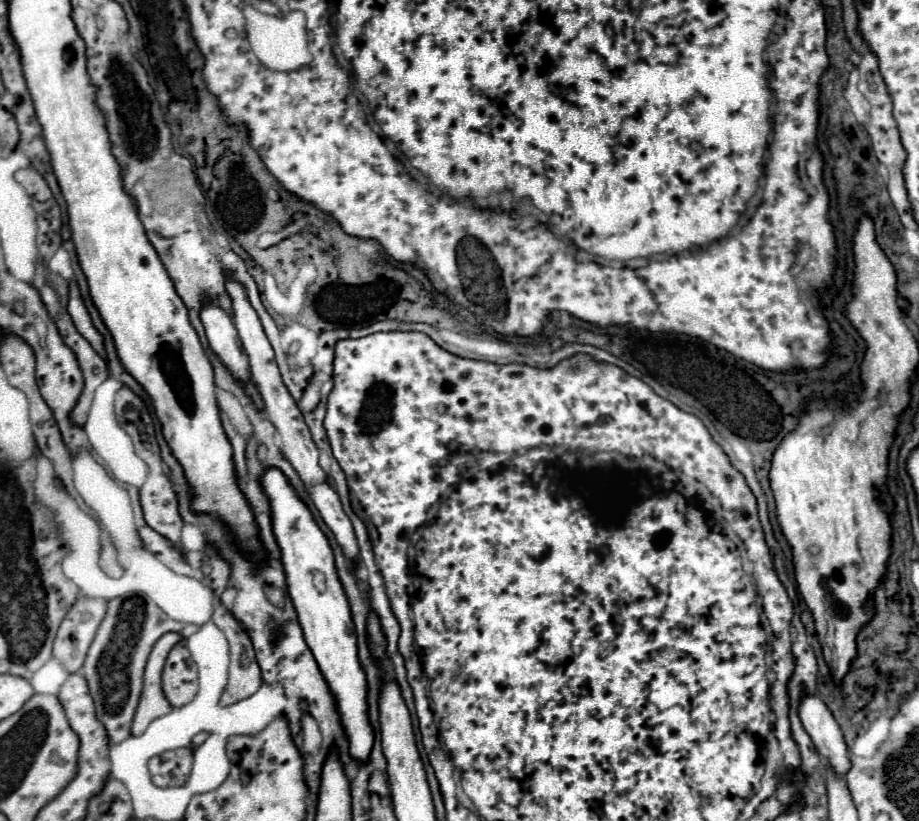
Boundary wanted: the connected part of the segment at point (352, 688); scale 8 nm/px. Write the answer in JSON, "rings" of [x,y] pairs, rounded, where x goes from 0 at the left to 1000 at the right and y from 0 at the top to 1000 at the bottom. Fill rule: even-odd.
{"rings":[[[292,571],[285,581],[287,600],[294,608],[296,622],[296,642],[300,659],[307,669],[307,686],[313,705],[313,725],[322,739],[324,756],[331,769],[333,786],[337,788],[357,837],[366,854],[366,866],[370,868],[370,878],[374,893],[381,905],[381,922],[390,929],[400,929],[403,915],[407,910],[407,888],[400,876],[400,832],[398,820],[390,805],[390,788],[387,788],[387,771],[385,759],[381,752],[379,730],[372,720],[372,713],[366,700],[363,676],[357,664],[355,652],[346,644],[339,632],[335,618],[326,610],[313,583],[303,571]],[[339,695],[350,695],[355,703],[355,717],[348,722],[339,713]]]}

